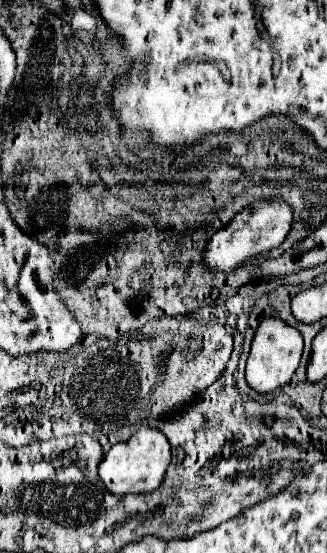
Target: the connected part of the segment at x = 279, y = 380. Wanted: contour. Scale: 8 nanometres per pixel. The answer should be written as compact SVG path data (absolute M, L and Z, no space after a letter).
M279 318L261 320L247 358L247 372L245 372L247 384L259 394L267 394L277 388L283 388L285 384L289 384L291 376L295 374L301 362L301 354L303 354L303 336L299 336L297 328L285 324Z

